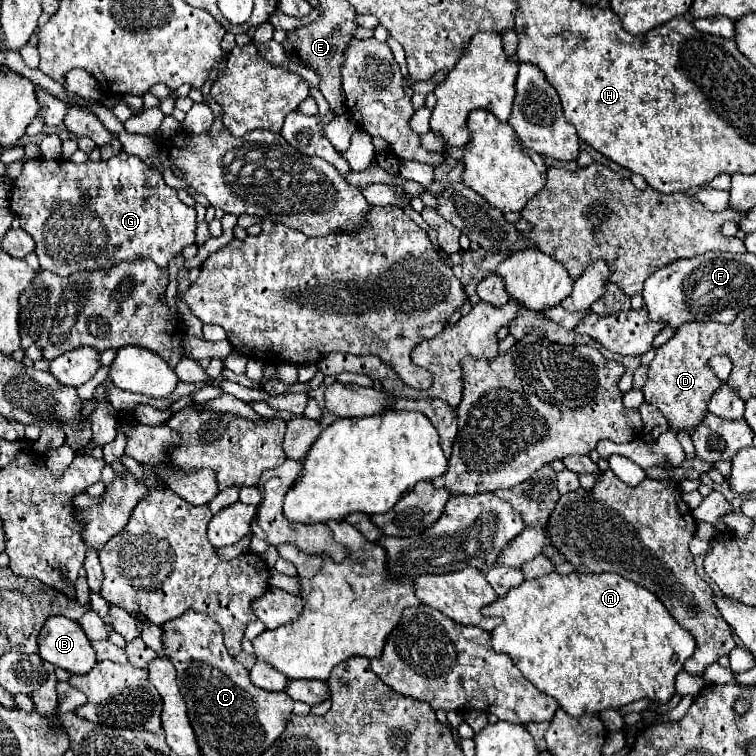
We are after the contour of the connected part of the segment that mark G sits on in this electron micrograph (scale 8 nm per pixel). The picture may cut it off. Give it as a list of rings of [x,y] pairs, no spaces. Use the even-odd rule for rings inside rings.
[[[121,152],[121,154],[117,154],[109,160],[85,162],[85,164],[73,164],[69,160],[43,160],[43,158],[23,160],[23,172],[11,184],[9,204],[11,204],[9,208],[21,220],[21,228],[25,232],[29,232],[31,238],[35,240],[35,254],[39,256],[41,270],[49,270],[49,272],[55,272],[59,276],[71,276],[71,274],[75,274],[75,270],[81,270],[81,272],[83,270],[87,270],[87,272],[91,272],[91,270],[109,270],[111,266],[115,266],[119,262],[135,262],[135,260],[143,260],[143,258],[151,258],[159,268],[167,268],[171,258],[175,258],[177,254],[181,254],[183,248],[187,248],[195,242],[195,208],[183,204],[177,198],[177,190],[167,186],[161,174],[153,174],[153,170],[145,170],[145,164],[141,162],[141,158],[131,156],[127,152]]]

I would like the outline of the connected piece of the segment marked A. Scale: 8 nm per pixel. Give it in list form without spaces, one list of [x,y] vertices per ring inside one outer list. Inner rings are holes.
[[[551,572],[541,578],[525,580],[521,586],[511,588],[507,596],[481,608],[481,614],[503,620],[503,626],[491,632],[493,650],[509,654],[523,676],[535,684],[537,690],[553,696],[571,716],[621,708],[639,698],[667,702],[675,694],[675,676],[683,668],[683,662],[695,652],[695,638],[679,626],[649,590],[611,572]]]

